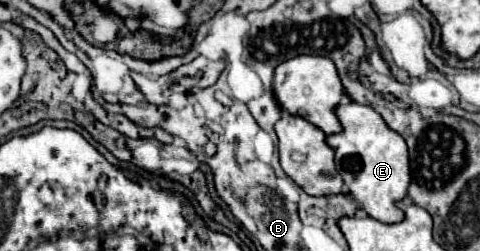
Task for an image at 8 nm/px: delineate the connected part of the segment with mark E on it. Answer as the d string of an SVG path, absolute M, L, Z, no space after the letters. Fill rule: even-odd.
M346 94L336 108L336 116L342 124L342 132L326 136L326 144L334 150L336 170L344 180L346 192L368 216L390 224L400 222L404 218L404 212L396 208L396 202L406 196L410 184L408 148L404 138L390 130L374 108L351 102Z

